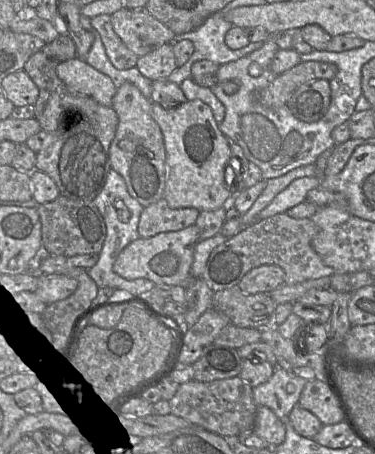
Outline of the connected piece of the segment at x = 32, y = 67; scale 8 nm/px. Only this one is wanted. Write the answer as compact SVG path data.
M60 34L34 53L24 65L24 71L29 75L39 90L34 103L34 118L39 122L42 131L54 135L54 141L45 149L36 153L35 169L50 176L56 183L60 196L74 200L93 201L101 192L107 175L112 169L109 149L119 122L117 112L112 106L104 106L93 98L72 92L58 77L56 67L59 63L78 57L74 41L68 34Z

